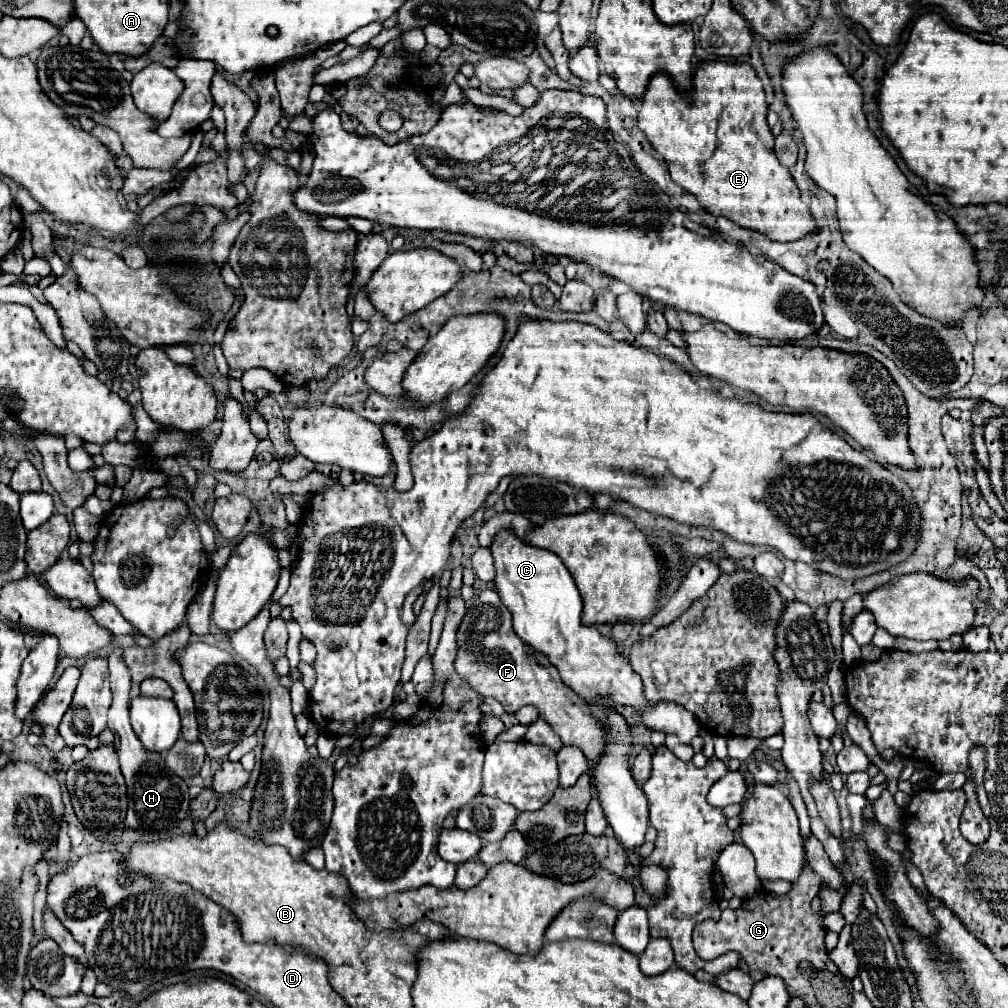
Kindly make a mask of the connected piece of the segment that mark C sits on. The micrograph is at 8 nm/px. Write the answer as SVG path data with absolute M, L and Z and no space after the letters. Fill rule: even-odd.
M502 530L494 538L490 550L496 566L496 592L512 614L514 632L534 652L548 656L548 662L560 672L562 682L572 688L578 698L600 706L634 706L642 714L646 728L676 734L682 742L690 742L698 736L700 724L684 706L674 706L674 702L644 706L642 680L634 674L628 658L622 656L616 642L604 636L598 628L584 628L580 624L580 592L554 552L526 544L510 530Z

